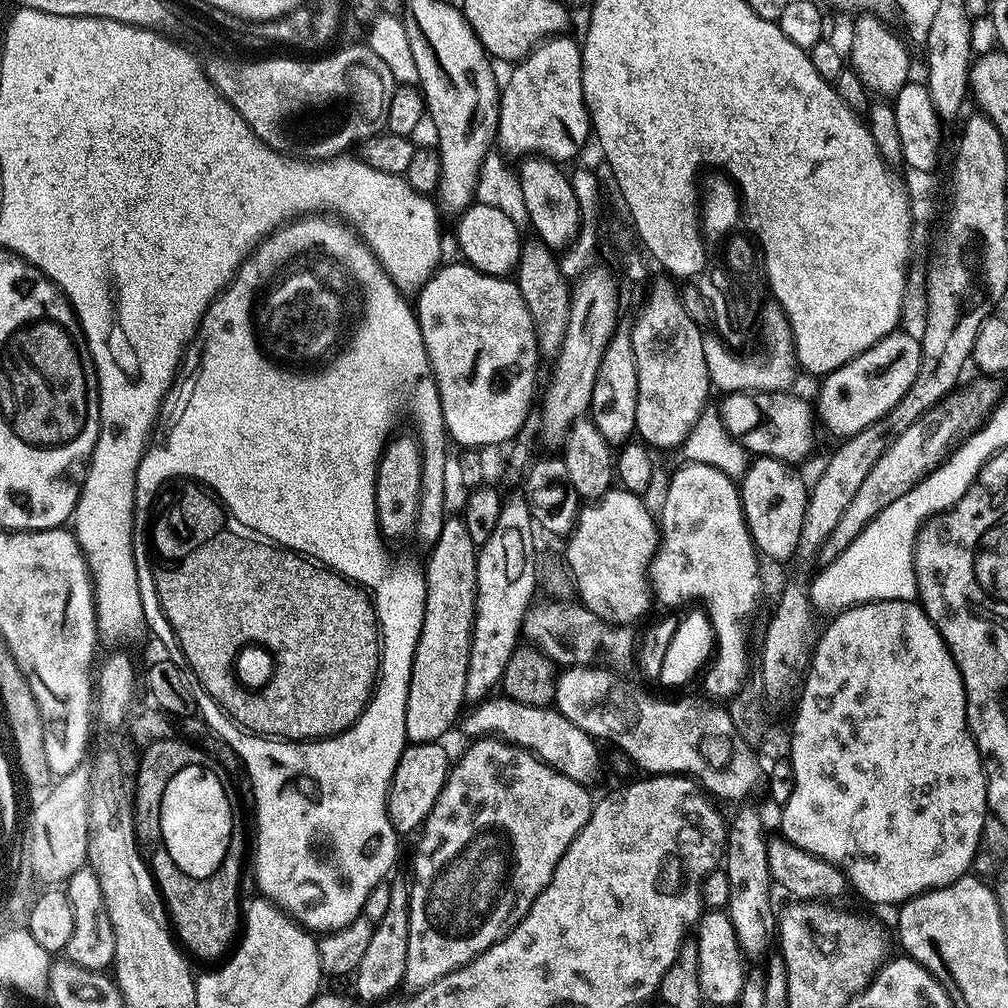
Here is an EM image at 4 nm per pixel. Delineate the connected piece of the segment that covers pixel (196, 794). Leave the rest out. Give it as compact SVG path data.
M202 765L186 766L184 770L178 771L178 774L174 774L174 778L170 778L170 783L166 785L166 794L162 794L160 828L164 848L170 852L170 857L180 870L196 879L204 879L218 870L219 864L226 858L234 829L232 804L228 801L228 792L224 789L219 774L212 771L211 767Z

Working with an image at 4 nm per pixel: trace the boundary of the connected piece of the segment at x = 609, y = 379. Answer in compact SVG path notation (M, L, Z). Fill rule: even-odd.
M616 331L612 340L602 354L602 362L598 366L598 374L594 378L592 391L592 407L590 418L594 426L613 446L623 446L633 439L636 432L636 415L638 414L638 366L634 366L634 346L631 335Z

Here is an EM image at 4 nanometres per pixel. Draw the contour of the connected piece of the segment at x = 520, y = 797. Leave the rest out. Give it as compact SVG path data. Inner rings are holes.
M480 738L464 752L460 761L451 765L448 781L442 786L442 794L438 794L438 802L430 810L430 814L424 820L419 829L420 841L416 844L416 857L412 860L412 880L410 879L410 895L408 898L408 918L410 920L410 942L406 946L406 974L404 984L412 987L412 990L419 990L427 987L428 984L438 982L446 974L453 972L455 968L461 968L463 964L470 963L478 958L487 948L494 946L498 941L503 940L508 933L518 926L518 922L532 908L532 904L538 898L538 894L548 887L556 864L566 854L570 842L586 826L586 822L592 816L594 807L594 796L591 796L585 785L566 778L558 770L539 760L537 756L527 752L524 748L517 748L499 738Z

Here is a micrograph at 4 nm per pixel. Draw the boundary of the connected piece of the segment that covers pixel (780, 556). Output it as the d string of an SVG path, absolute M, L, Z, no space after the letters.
M760 456L753 464L751 461L743 476L739 477L738 491L752 543L770 559L788 562L795 556L799 545L809 491L799 475L793 470L791 472L782 461L774 456Z

